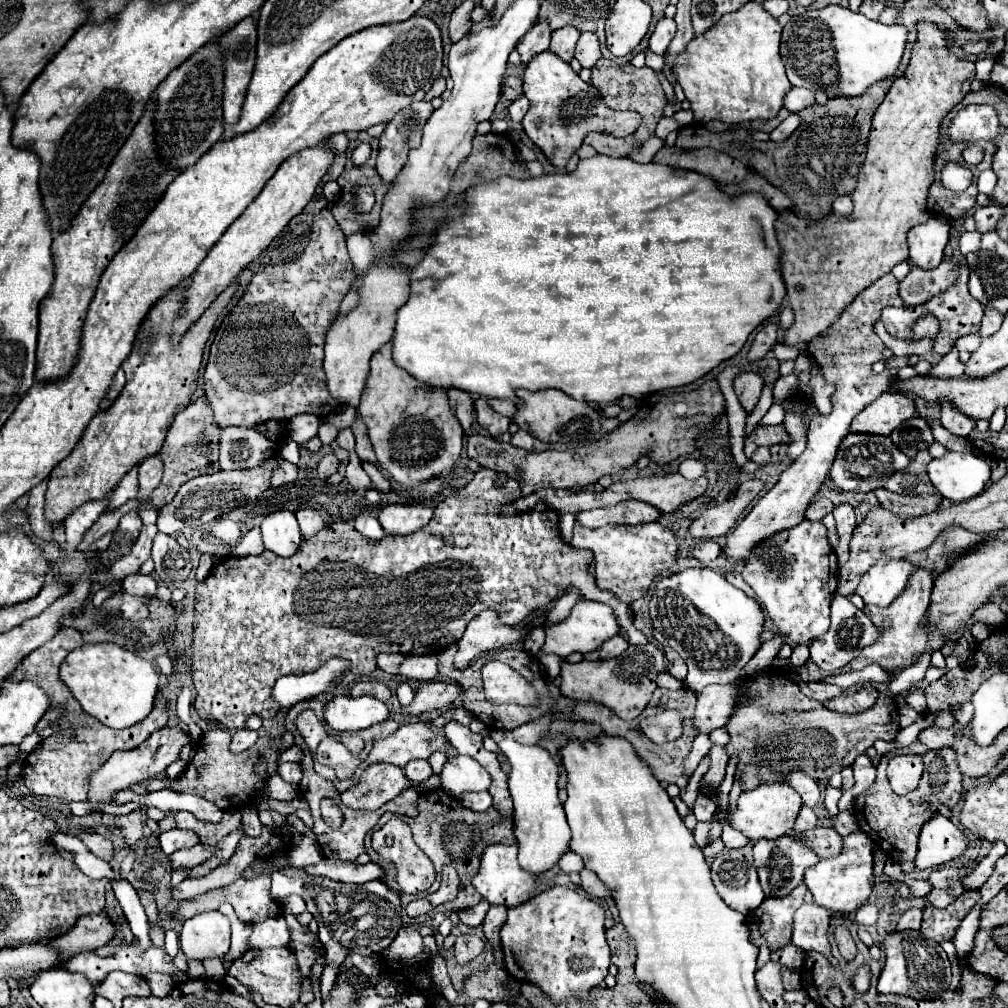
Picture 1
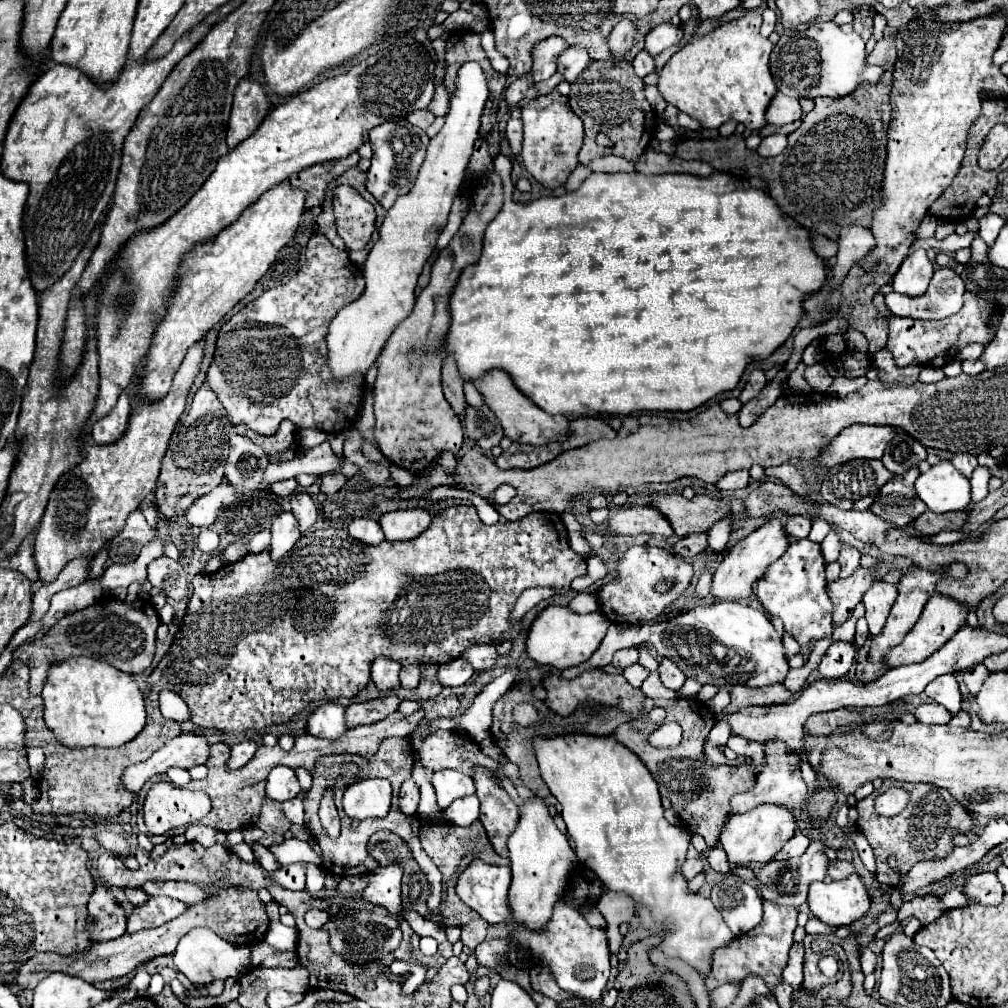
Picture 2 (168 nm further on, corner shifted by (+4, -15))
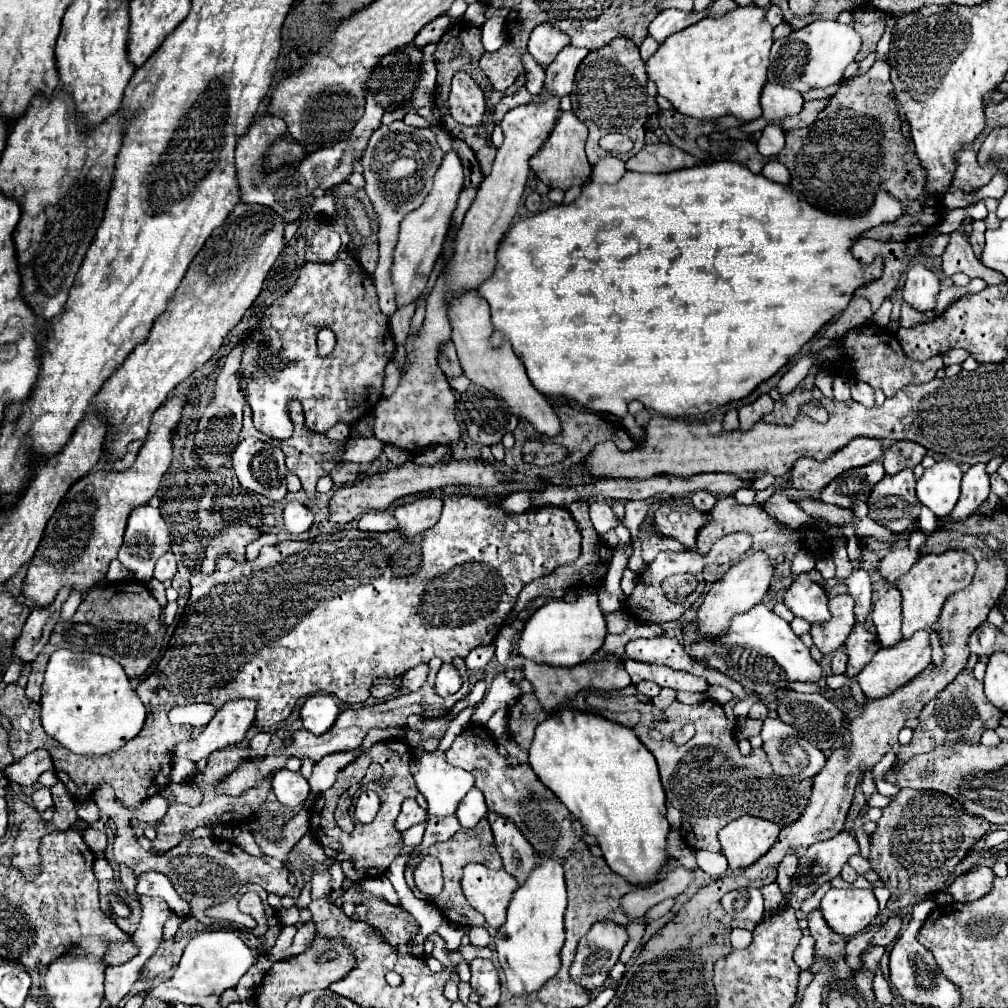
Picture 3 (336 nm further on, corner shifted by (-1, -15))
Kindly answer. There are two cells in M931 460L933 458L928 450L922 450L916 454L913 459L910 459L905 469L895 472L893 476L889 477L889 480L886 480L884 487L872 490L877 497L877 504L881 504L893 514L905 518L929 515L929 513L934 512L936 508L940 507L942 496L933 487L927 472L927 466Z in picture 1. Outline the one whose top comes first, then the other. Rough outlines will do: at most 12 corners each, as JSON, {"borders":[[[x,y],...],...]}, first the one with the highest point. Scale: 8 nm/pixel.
{"borders":[[[922,450],[905,469],[886,480],[898,495],[933,494],[927,466],[933,458]],[[872,490],[877,504],[902,517],[929,515],[940,507],[941,494],[898,495]]]}

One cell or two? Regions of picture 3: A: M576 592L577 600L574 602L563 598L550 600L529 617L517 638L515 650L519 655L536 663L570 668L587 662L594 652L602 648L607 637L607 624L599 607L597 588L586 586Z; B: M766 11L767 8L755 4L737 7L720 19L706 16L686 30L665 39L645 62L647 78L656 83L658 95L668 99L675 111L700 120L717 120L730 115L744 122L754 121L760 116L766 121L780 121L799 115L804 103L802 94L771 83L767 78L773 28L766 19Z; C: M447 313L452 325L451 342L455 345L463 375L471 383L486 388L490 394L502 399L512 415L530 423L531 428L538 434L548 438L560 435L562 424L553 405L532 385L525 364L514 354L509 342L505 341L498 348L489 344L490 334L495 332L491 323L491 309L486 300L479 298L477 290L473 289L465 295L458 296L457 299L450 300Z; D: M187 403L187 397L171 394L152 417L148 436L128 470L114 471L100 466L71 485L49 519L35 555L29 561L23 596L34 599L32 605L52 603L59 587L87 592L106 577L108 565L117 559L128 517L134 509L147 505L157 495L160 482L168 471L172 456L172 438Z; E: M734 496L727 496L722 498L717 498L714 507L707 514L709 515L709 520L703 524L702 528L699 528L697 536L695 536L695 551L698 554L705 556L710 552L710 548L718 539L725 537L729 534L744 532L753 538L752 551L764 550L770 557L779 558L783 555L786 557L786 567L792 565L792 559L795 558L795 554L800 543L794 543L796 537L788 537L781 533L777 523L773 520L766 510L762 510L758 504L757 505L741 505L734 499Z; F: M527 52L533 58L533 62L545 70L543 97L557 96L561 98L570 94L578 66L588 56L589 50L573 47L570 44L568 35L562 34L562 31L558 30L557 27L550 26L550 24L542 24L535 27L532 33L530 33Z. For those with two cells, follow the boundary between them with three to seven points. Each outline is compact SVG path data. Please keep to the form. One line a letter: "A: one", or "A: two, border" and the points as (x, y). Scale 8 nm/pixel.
A: one
B: two, border (768, 81), (761, 89), (761, 115)
C: one
D: one
E: one
F: two, border (570, 45), (568, 44), (544, 69)

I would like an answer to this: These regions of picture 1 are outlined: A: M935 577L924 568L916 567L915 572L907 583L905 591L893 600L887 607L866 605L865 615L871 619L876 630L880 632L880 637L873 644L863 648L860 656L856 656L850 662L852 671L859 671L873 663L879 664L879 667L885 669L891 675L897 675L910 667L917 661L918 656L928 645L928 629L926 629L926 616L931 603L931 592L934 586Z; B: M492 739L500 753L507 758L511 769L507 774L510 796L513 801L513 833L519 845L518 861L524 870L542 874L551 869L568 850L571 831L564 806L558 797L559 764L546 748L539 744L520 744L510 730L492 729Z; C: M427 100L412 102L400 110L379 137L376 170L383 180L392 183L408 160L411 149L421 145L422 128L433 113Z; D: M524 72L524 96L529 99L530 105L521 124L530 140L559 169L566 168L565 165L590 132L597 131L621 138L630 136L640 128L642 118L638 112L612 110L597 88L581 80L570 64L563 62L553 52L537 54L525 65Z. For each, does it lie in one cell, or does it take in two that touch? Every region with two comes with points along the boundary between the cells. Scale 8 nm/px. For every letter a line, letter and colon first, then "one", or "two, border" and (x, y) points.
A: one
B: one
C: one
D: one

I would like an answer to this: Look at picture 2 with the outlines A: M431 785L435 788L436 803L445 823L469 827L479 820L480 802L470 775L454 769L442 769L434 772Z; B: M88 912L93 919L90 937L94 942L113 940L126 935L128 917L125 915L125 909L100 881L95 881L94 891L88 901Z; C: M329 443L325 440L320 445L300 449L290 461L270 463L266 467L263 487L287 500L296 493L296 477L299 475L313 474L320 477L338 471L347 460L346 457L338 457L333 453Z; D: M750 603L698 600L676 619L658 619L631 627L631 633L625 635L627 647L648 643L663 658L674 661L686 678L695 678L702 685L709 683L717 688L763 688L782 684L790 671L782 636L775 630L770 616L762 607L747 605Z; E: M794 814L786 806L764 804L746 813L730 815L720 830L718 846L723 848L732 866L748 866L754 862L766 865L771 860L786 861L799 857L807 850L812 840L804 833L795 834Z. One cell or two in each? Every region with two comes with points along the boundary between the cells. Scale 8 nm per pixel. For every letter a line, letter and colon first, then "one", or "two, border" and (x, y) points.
A: two, border (474, 794), (466, 794), (457, 798), (442, 813)
B: one
C: two, border (295, 478), (290, 477), (274, 482), (268, 488)
D: one
E: two, border (794, 833), (772, 857), (773, 859)

